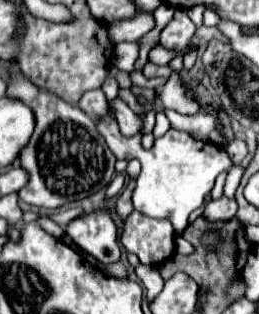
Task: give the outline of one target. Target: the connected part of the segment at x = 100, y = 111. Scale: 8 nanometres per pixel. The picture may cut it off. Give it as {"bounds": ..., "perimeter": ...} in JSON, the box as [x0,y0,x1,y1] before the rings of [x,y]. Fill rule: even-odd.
{"bounds":[79,89,109,119],"perimeter":[[[93,89],[85,93],[79,101],[79,107],[93,119],[106,116],[109,109],[108,100],[101,89]]]}

